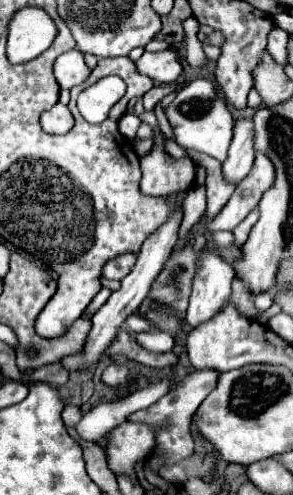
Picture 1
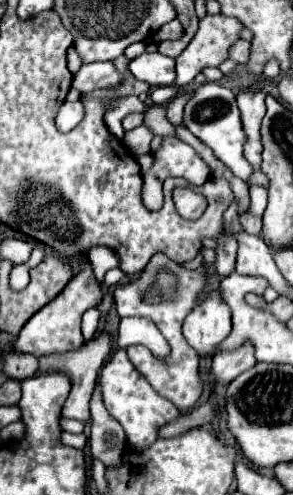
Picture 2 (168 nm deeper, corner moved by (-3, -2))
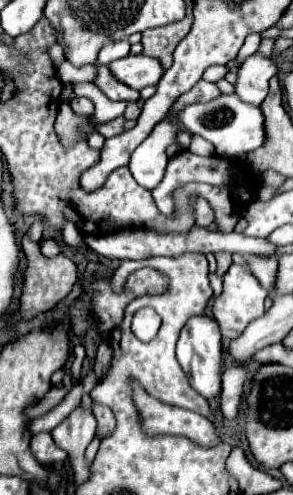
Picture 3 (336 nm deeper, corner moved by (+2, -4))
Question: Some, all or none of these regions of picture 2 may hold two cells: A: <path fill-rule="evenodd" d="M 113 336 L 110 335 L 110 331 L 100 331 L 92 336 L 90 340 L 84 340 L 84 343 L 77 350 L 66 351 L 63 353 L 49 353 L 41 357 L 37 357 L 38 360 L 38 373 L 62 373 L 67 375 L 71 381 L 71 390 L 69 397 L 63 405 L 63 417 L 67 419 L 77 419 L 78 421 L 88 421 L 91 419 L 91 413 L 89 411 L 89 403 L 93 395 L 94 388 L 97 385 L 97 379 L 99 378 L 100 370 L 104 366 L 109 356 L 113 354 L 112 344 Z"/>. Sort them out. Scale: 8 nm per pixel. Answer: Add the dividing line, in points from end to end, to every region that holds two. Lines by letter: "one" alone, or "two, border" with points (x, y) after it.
A: one

